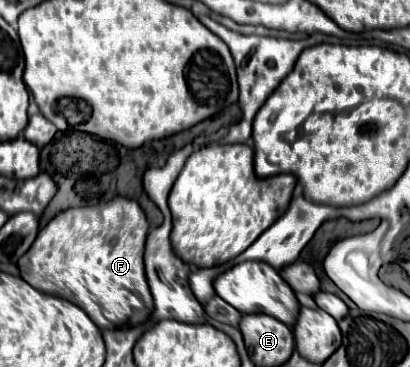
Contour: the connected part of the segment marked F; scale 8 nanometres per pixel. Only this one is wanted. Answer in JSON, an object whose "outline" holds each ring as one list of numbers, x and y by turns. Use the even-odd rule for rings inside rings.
{"outline":[[124,197,102,205,66,209,38,233,36,243,22,255,18,261,20,277,40,293,78,305,100,329,140,325,154,309,142,259,146,235,146,215,142,219,138,203]]}

